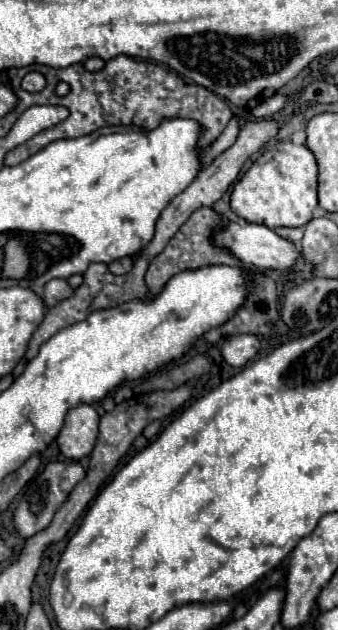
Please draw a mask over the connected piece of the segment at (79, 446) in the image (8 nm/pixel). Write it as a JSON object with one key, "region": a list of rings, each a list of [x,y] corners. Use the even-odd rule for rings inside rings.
{"region":[[[78,404],[70,408],[64,426],[58,434],[60,452],[68,460],[80,460],[94,448],[98,436],[98,412],[90,404]]]}

